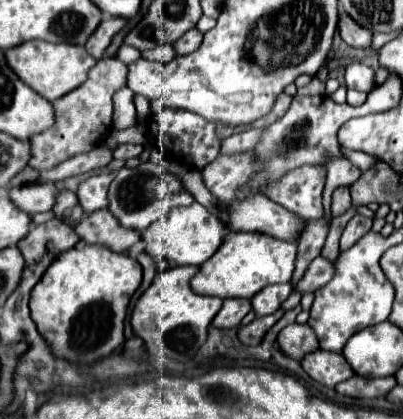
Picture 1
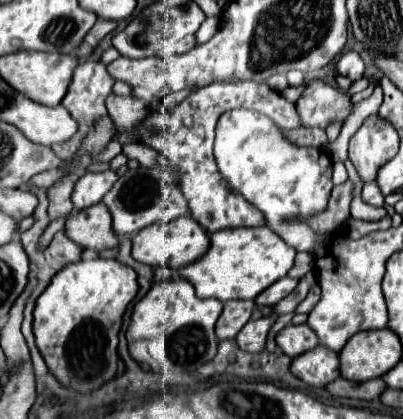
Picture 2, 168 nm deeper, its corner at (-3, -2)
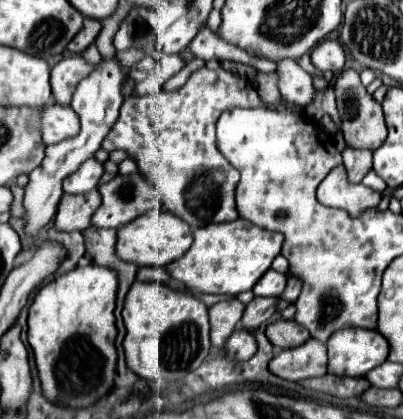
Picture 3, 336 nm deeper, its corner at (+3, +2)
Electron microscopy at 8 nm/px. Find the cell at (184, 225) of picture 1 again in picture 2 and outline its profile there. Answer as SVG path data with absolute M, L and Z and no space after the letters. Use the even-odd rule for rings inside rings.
M180 216L168 224L152 224L142 228L132 238L132 254L138 262L150 264L150 266L170 266L174 270L180 270L198 258L202 258L210 248L210 234L192 220L192 216Z

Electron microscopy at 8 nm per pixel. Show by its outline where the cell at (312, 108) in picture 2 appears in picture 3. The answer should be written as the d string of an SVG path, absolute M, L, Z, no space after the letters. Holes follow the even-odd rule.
M278 60L276 62L276 74L278 74L278 88L284 100L308 106L308 102L314 98L314 86L312 76L304 72L294 60Z

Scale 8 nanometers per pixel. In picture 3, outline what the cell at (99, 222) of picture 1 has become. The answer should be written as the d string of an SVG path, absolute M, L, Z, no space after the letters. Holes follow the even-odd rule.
M92 190L88 192L88 196L68 196L64 194L60 204L58 204L58 212L54 216L54 228L56 230L64 230L64 232L72 232L72 230L86 230L90 228L90 218L94 214L94 210L100 206L100 192Z

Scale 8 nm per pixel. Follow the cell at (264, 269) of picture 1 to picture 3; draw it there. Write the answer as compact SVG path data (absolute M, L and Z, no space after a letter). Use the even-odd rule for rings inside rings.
M246 220L210 224L192 230L194 242L190 250L172 264L166 266L168 274L186 284L194 292L202 294L226 294L236 296L240 292L252 290L260 276L270 268L272 260L280 254L284 236L278 232L268 232Z

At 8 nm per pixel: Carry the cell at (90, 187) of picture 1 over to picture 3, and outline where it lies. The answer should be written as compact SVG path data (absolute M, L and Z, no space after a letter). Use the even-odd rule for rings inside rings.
M88 158L68 180L64 180L64 192L68 194L86 194L98 186L100 176L104 174L104 166L96 158Z

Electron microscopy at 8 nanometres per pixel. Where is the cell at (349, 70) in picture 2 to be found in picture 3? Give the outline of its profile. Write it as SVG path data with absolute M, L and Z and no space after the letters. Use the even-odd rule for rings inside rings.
M322 40L316 44L316 48L310 52L310 62L320 70L332 70L334 74L344 70L346 64L346 52L338 40Z

